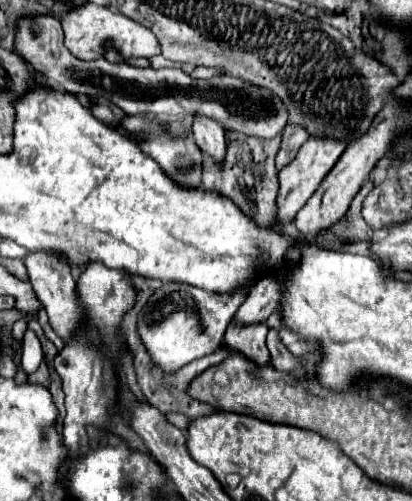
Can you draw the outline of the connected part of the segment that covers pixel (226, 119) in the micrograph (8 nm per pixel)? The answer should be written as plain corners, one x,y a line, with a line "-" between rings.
38,16
38,18
24,18
20,20
18,34
16,34
16,52
36,70
48,76
48,82
56,86
58,90
70,92
70,94
90,94
94,98
106,98
112,100
116,106
120,106
126,114
154,114
164,120
170,120
174,116
182,114
200,114
206,118
214,118
220,122
226,130
234,130
246,136
256,136
256,138
276,138
284,132
288,124
288,108
282,104
282,100
268,90
266,86
256,86
244,78
234,78
234,76
212,76
208,80
194,78
180,68
136,68
124,62
108,62
106,58
100,58
98,62
82,62
74,58
64,42
62,42
62,24
54,16

